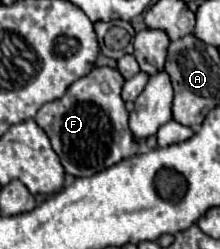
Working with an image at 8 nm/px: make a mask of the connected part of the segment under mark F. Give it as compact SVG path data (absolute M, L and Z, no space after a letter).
M109 66L93 68L87 76L75 80L61 98L57 98L53 102L47 102L39 108L39 112L35 116L35 122L49 136L53 150L61 158L65 174L71 174L71 176L77 176L77 178L79 176L93 176L93 174L125 160L125 158L131 158L131 156L139 154L141 146L139 146L137 138L133 136L133 132L129 128L129 112L127 112L125 102L121 98L123 84L125 84L125 78L115 68L109 68Z

